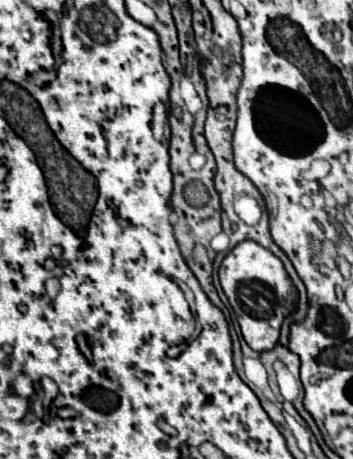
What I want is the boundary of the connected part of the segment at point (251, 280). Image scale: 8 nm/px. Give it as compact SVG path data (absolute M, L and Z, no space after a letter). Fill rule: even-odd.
M240 242L222 262L220 266L220 284L226 292L234 314L238 318L240 330L248 346L256 352L272 350L280 338L280 326L284 318L296 310L298 304L298 290L292 284L284 264L278 256L274 256L258 242Z

